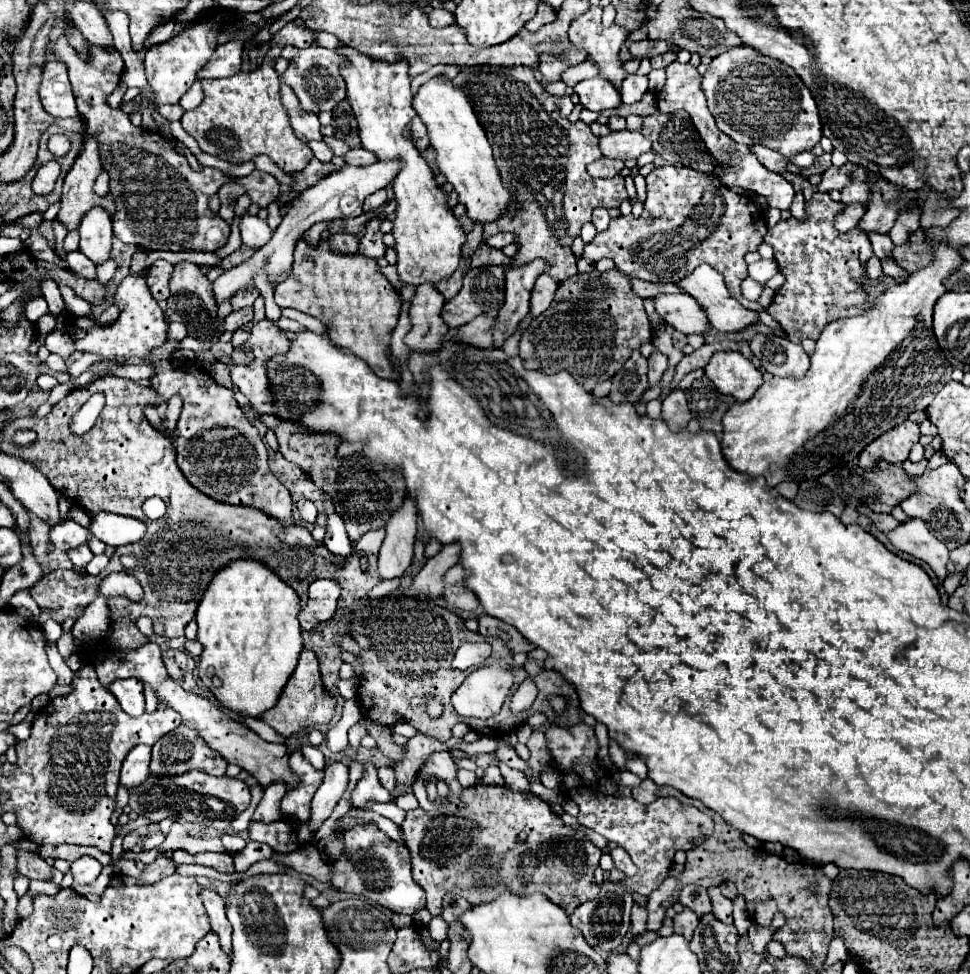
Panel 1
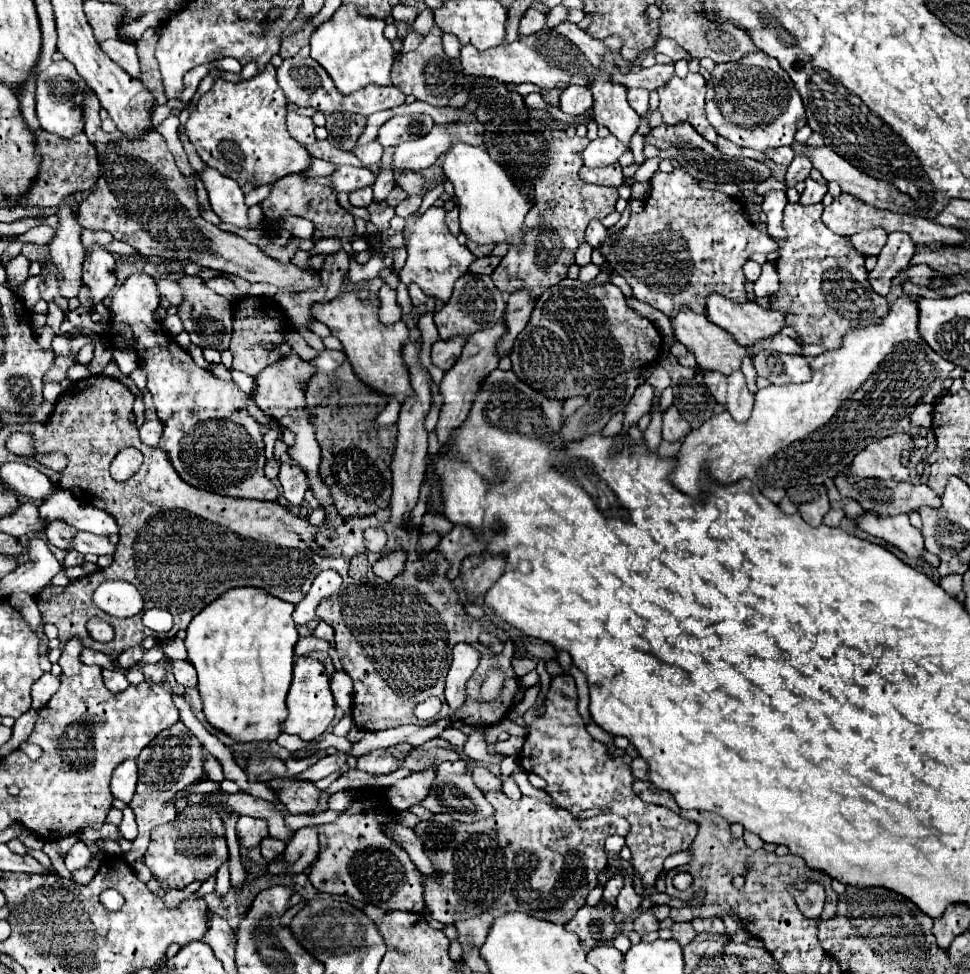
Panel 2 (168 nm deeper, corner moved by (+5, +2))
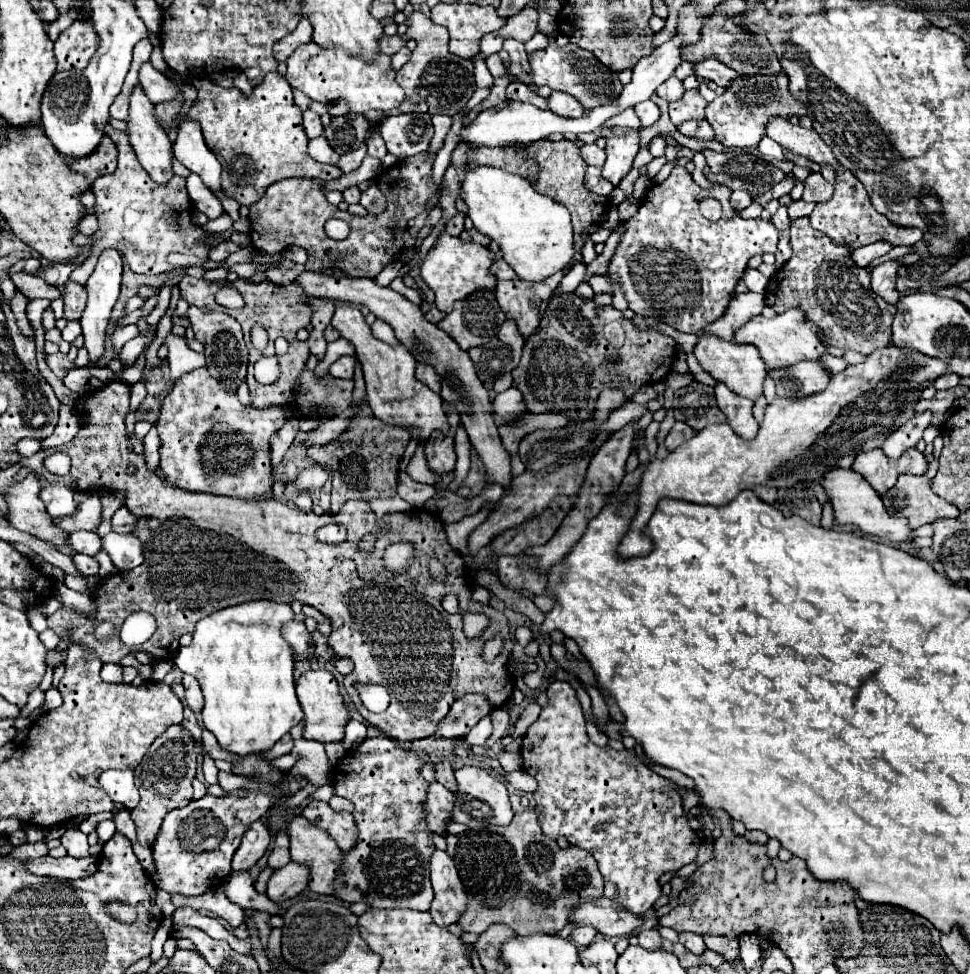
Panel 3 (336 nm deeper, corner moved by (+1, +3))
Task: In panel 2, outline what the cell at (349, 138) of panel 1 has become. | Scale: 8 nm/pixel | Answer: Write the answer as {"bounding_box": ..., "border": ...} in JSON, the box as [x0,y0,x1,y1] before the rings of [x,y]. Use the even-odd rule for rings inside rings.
{"bounding_box":[327,112,365,150],"border":[[[333,112],[327,114],[327,132],[329,142],[339,150],[353,150],[357,146],[357,138],[365,130],[365,116],[351,112]]]}

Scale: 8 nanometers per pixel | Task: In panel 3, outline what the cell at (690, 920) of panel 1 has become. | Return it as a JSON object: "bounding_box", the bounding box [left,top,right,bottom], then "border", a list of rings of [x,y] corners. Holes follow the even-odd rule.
{"bounding_box":[679,931,705,955],"border":[[[681,931],[679,933],[679,941],[695,955],[701,955],[705,951],[705,943],[703,943],[703,937],[701,935],[695,935],[691,931]]]}

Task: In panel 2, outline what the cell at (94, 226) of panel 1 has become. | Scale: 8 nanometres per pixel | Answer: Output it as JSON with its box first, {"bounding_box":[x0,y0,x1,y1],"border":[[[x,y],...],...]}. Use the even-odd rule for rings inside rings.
{"bounding_box":[83,244,117,312],"border":[[[99,244],[93,246],[95,250],[83,262],[83,284],[89,288],[89,312],[95,312],[95,306],[103,302],[109,292],[113,290],[117,276],[115,276],[115,258],[113,254],[101,250]]]}

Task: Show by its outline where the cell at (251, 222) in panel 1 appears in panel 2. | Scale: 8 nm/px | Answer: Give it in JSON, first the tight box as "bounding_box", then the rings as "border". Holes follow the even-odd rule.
{"bounding_box":[199,166,249,228],"border":[[[209,166],[199,172],[199,178],[203,180],[203,184],[207,188],[213,212],[223,222],[235,224],[239,228],[247,228],[249,226],[247,206],[243,202],[243,192],[241,192],[239,184],[231,178],[225,178],[215,168],[209,168]]]}

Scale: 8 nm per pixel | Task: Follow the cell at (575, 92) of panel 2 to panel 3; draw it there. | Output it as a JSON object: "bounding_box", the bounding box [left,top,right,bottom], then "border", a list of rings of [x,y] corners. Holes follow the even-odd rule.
{"bounding_box":[549,91,585,117],"border":[[[553,91],[549,97],[549,109],[561,117],[581,117],[585,113],[585,107],[569,93]]]}

